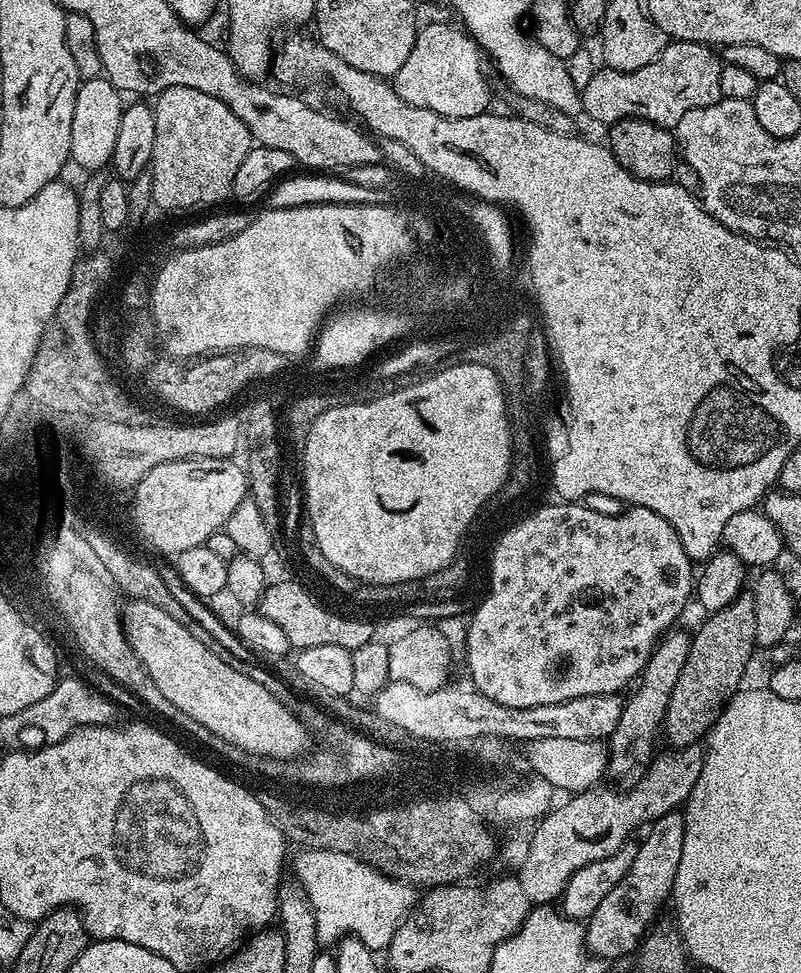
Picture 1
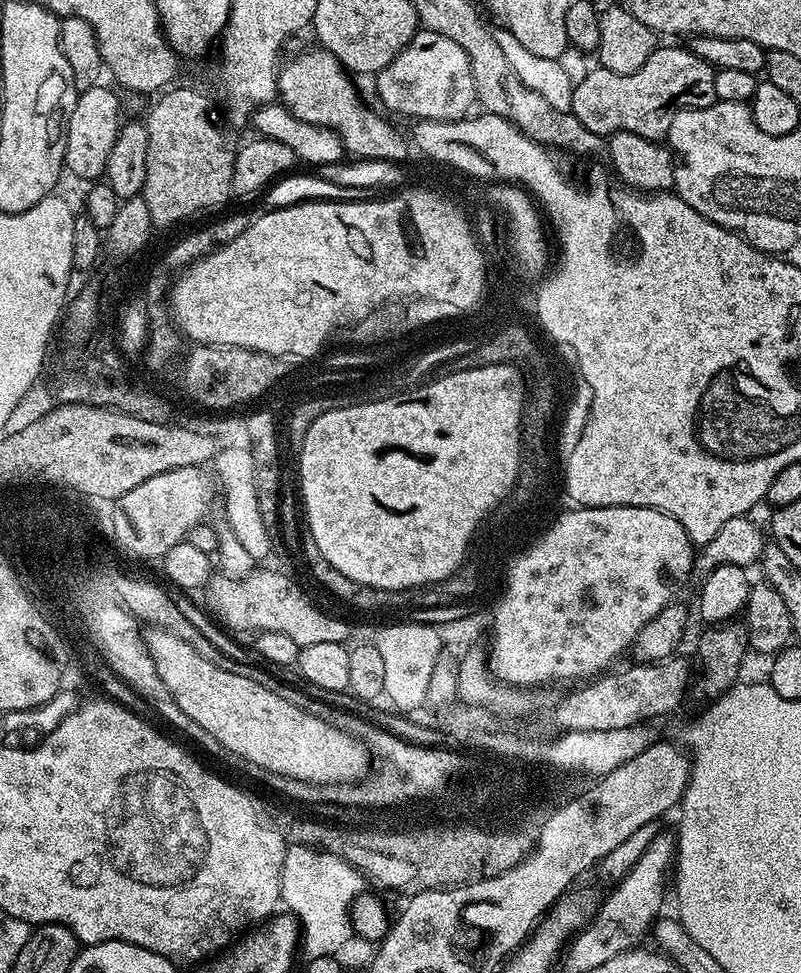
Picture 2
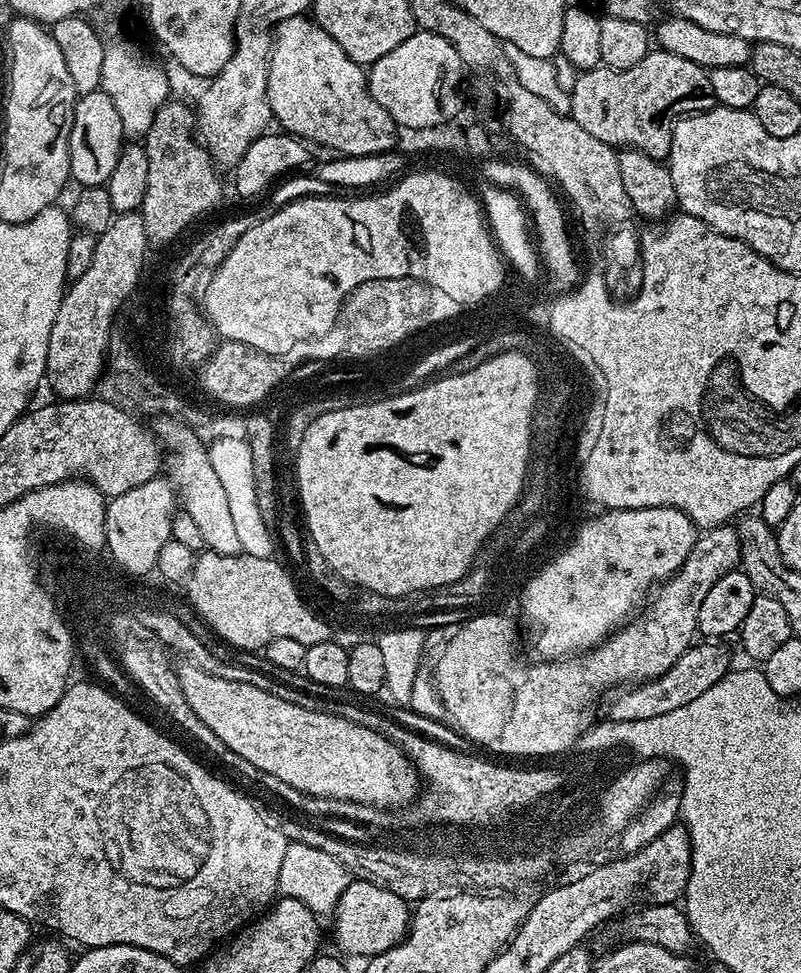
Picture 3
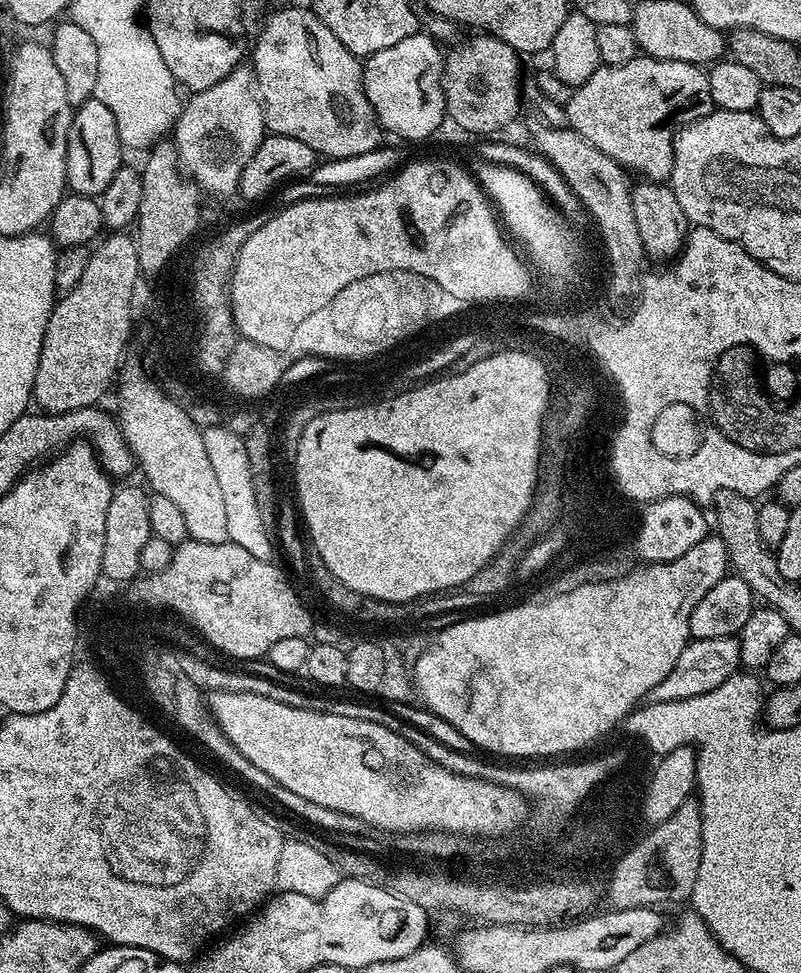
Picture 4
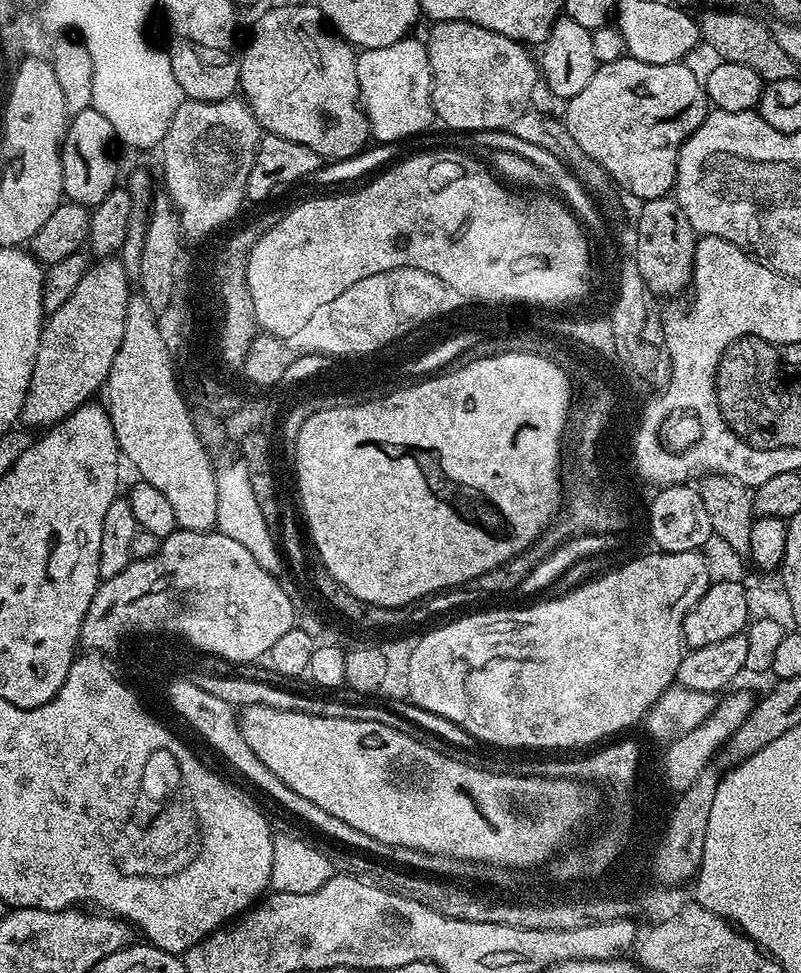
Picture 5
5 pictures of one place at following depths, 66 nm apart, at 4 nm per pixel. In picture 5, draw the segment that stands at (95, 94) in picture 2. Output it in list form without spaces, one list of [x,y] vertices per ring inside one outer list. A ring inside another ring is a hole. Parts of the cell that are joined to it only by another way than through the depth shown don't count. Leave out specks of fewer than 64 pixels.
[[[87,108],[75,113],[68,121],[68,135],[64,137],[64,145],[60,151],[62,158],[62,182],[64,195],[71,203],[95,206],[117,187],[116,160],[112,157],[114,137],[110,122],[98,114],[96,108]]]

